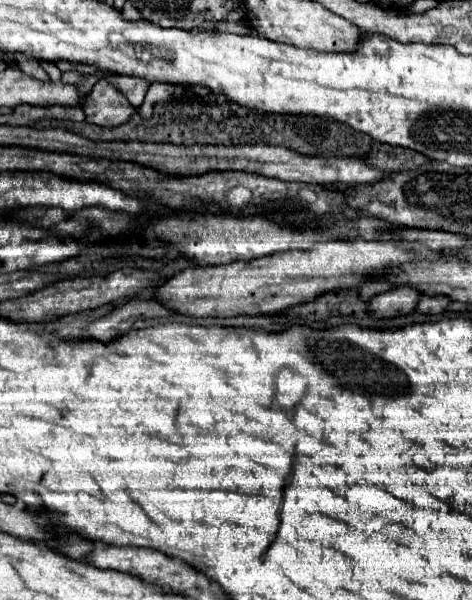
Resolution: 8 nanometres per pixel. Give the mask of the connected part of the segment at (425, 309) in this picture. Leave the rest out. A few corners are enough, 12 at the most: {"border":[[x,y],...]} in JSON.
{"border":[[422,295],[416,311],[442,313],[450,299],[446,295]]}

